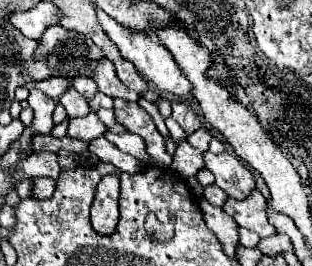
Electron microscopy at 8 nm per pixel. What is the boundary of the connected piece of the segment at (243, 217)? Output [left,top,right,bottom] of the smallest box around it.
[223,190,277,238]

